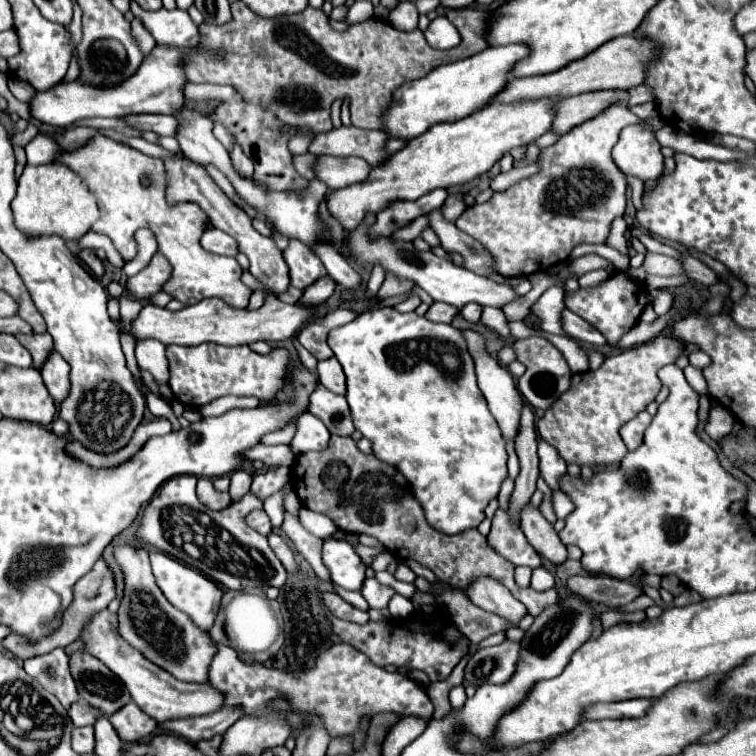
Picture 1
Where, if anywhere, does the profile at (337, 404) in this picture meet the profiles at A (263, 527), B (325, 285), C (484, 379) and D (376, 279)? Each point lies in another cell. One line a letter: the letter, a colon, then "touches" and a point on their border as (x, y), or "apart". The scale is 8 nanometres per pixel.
A: apart
B: apart
C: apart
D: apart

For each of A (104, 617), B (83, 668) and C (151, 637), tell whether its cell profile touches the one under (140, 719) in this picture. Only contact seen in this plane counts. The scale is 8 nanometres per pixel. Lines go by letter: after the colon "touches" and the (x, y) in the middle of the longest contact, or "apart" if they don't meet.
A: touches (144, 712)
B: touches (119, 709)
C: apart

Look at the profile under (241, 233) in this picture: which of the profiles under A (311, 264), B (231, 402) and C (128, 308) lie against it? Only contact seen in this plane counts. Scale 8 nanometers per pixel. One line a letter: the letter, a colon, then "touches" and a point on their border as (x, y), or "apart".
A: touches (287, 267)
B: apart
C: apart

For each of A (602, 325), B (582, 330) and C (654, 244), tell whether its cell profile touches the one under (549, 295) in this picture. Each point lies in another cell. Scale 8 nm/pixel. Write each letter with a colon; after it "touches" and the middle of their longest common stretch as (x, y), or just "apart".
A: touches (563, 299)
B: touches (560, 323)
C: apart

